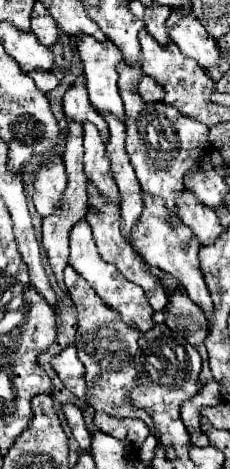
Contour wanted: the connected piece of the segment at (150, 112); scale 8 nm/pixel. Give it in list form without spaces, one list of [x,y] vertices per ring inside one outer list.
[[[122,62],[118,74],[118,88],[126,110],[126,152],[134,166],[140,188],[144,194],[164,198],[164,208],[170,212],[172,224],[180,224],[176,198],[180,198],[184,192],[182,180],[190,166],[210,148],[208,128],[196,120],[180,116],[176,108],[166,108],[162,102],[144,102],[136,92],[136,80],[144,76],[140,68],[128,68],[128,64]]]

